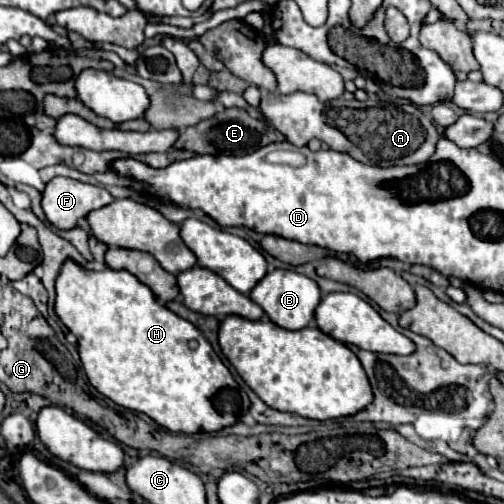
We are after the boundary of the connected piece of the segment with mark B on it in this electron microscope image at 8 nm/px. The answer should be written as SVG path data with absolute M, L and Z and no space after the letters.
M274 270L268 272L258 284L256 288L250 292L250 298L262 306L262 310L270 316L270 320L274 324L278 324L280 328L286 330L302 330L306 326L312 324L314 320L314 310L322 300L322 290L318 288L318 284L294 270Z

